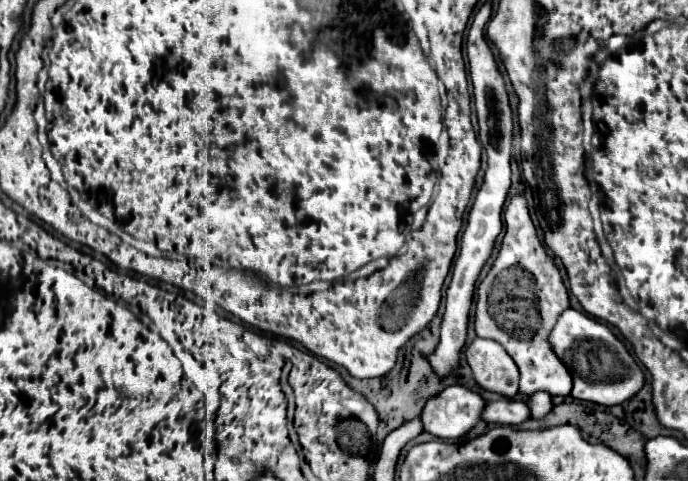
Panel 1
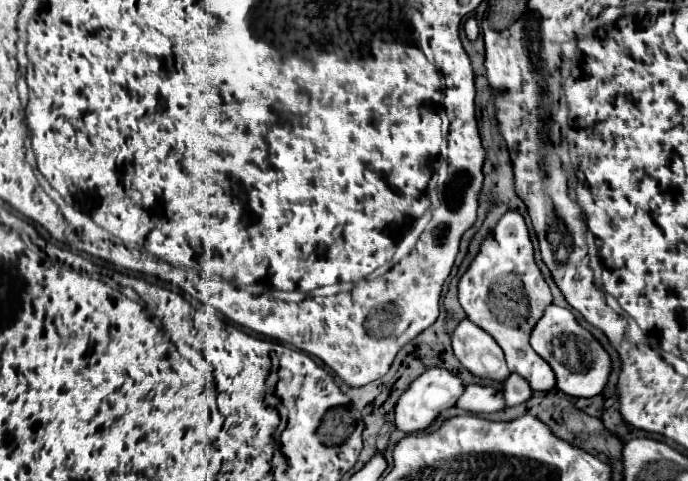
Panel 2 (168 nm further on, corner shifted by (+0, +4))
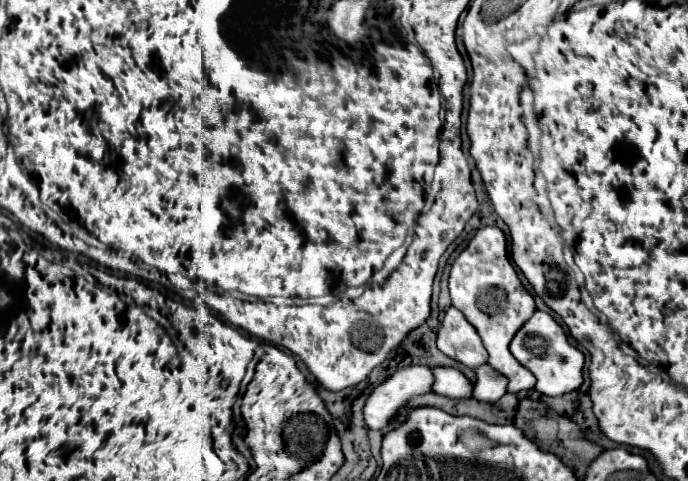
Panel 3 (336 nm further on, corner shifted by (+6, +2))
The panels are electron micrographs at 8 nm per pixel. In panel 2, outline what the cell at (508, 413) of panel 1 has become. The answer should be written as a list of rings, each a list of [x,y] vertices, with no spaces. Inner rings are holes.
[[[466,384],[462,396],[456,402],[458,408],[480,414],[480,412],[498,412],[506,404],[502,402],[502,394],[490,386],[478,386],[478,384]]]

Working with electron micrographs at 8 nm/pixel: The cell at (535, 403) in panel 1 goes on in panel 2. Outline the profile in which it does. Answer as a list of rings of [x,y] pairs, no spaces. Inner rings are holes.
[[[508,374],[504,380],[502,380],[502,396],[504,396],[504,402],[506,406],[516,406],[516,404],[522,404],[526,400],[530,400],[532,396],[532,390],[528,386],[526,380],[522,380],[518,374]]]

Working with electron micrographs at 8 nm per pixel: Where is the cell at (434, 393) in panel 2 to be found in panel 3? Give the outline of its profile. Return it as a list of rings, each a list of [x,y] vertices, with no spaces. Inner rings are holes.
[[[406,366],[396,370],[384,384],[380,384],[364,406],[364,420],[372,430],[382,430],[390,424],[398,410],[412,398],[432,392],[432,370],[428,366]]]

